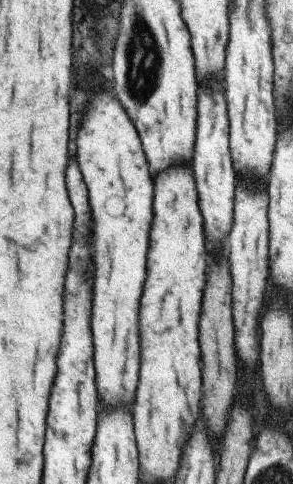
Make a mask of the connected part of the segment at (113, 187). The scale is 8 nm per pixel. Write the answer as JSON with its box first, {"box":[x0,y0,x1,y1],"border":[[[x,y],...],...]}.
{"box":[76,91,152,407],"border":[[[106,91],[94,95],[84,111],[84,121],[76,137],[76,161],[84,185],[88,189],[88,201],[92,211],[92,261],[94,261],[94,283],[92,283],[92,313],[90,333],[94,345],[94,373],[98,401],[108,407],[128,405],[132,407],[134,389],[138,379],[138,299],[144,283],[144,261],[148,249],[148,229],[152,221],[152,181],[148,175],[146,159],[140,149],[138,135],[128,121],[120,103]]]}

